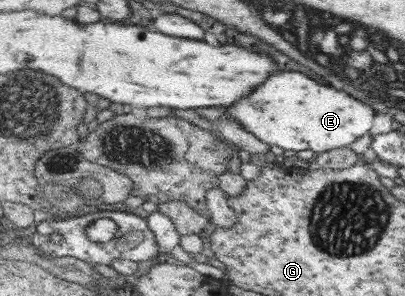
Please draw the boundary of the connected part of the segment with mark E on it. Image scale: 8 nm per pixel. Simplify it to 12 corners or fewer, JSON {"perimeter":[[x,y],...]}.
{"perimeter":[[298,71],[228,115],[264,143],[318,154],[374,127],[372,104]]}

